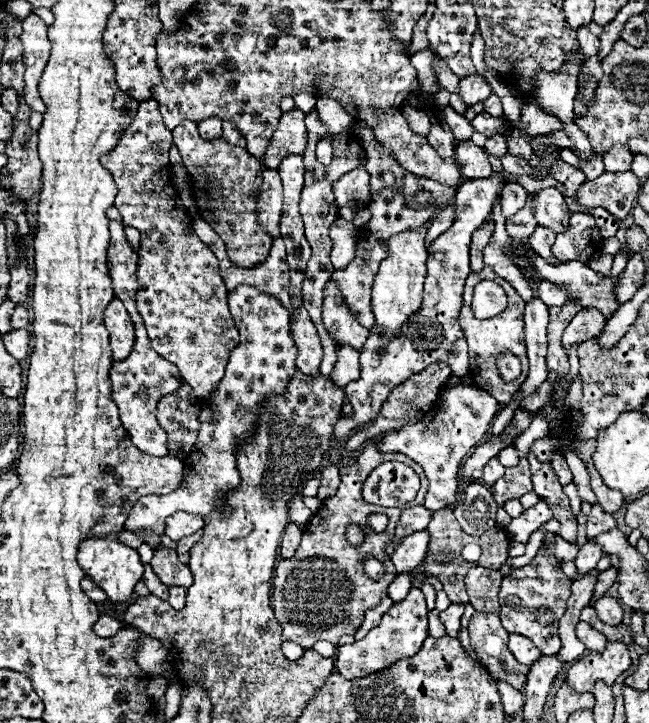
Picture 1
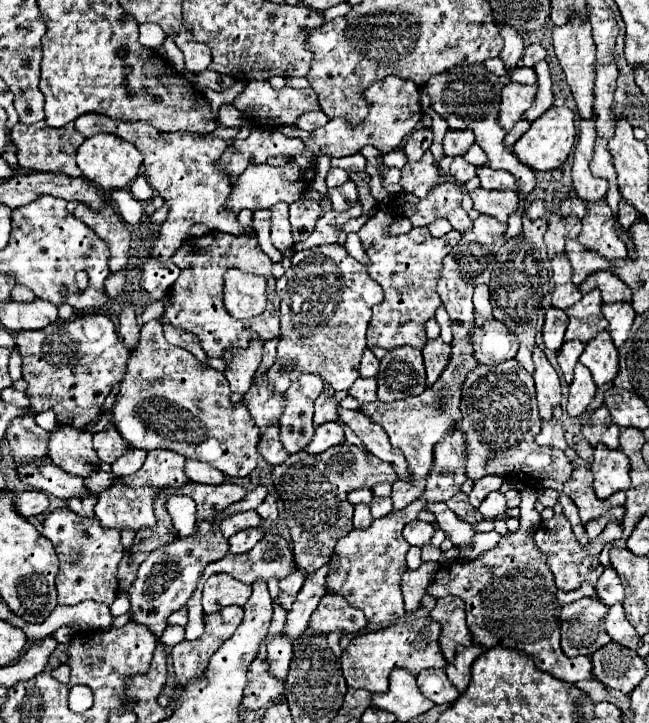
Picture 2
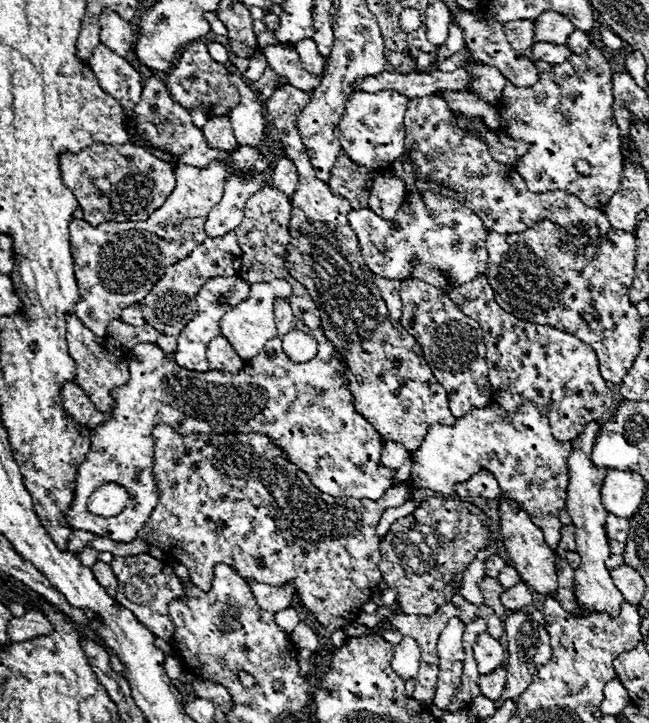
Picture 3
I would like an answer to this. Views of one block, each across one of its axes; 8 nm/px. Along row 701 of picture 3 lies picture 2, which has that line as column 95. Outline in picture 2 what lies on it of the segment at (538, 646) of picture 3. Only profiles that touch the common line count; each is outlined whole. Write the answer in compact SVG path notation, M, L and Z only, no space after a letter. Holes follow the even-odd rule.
M82 496L82 498L70 498L68 508L80 516L94 516L96 496Z

